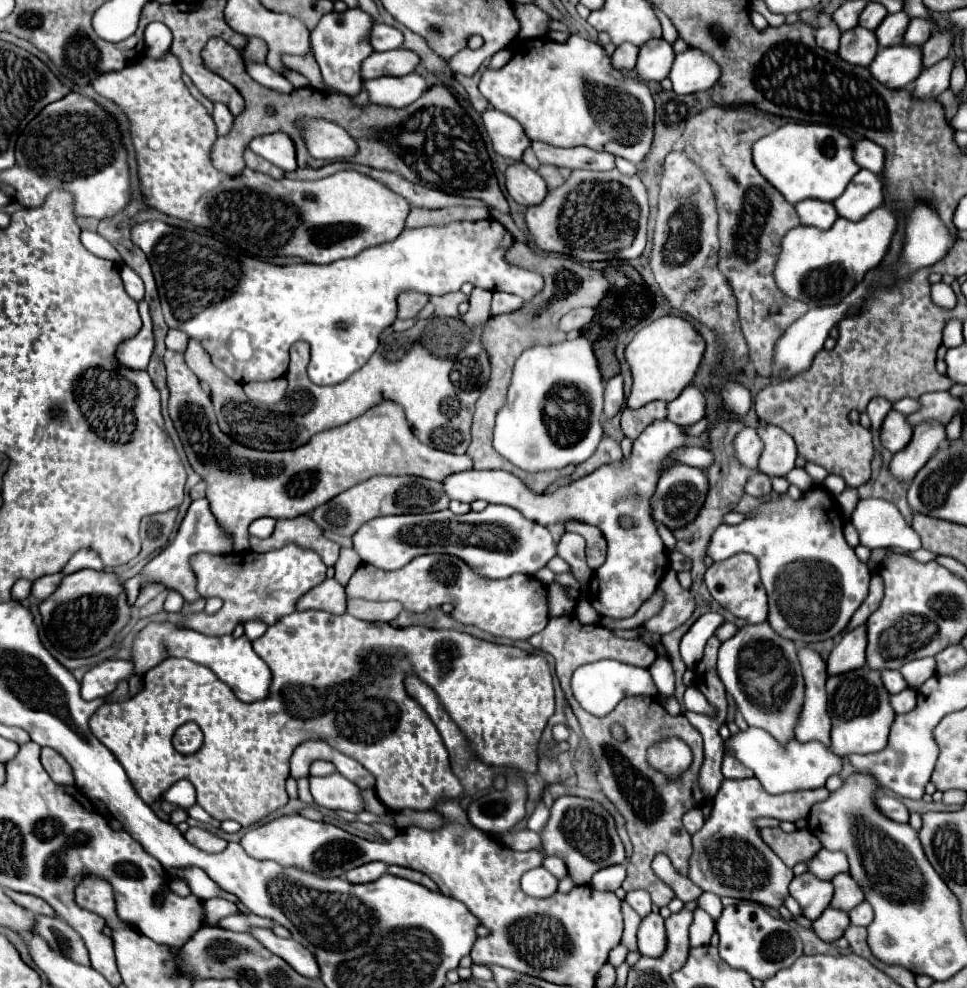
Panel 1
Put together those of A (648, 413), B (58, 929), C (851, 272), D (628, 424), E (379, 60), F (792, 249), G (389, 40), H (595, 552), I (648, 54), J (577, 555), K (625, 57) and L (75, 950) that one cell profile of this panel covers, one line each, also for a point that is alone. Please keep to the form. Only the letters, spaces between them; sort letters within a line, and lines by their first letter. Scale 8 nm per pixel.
A D
B L
C F
E
G
H
I
J
K

